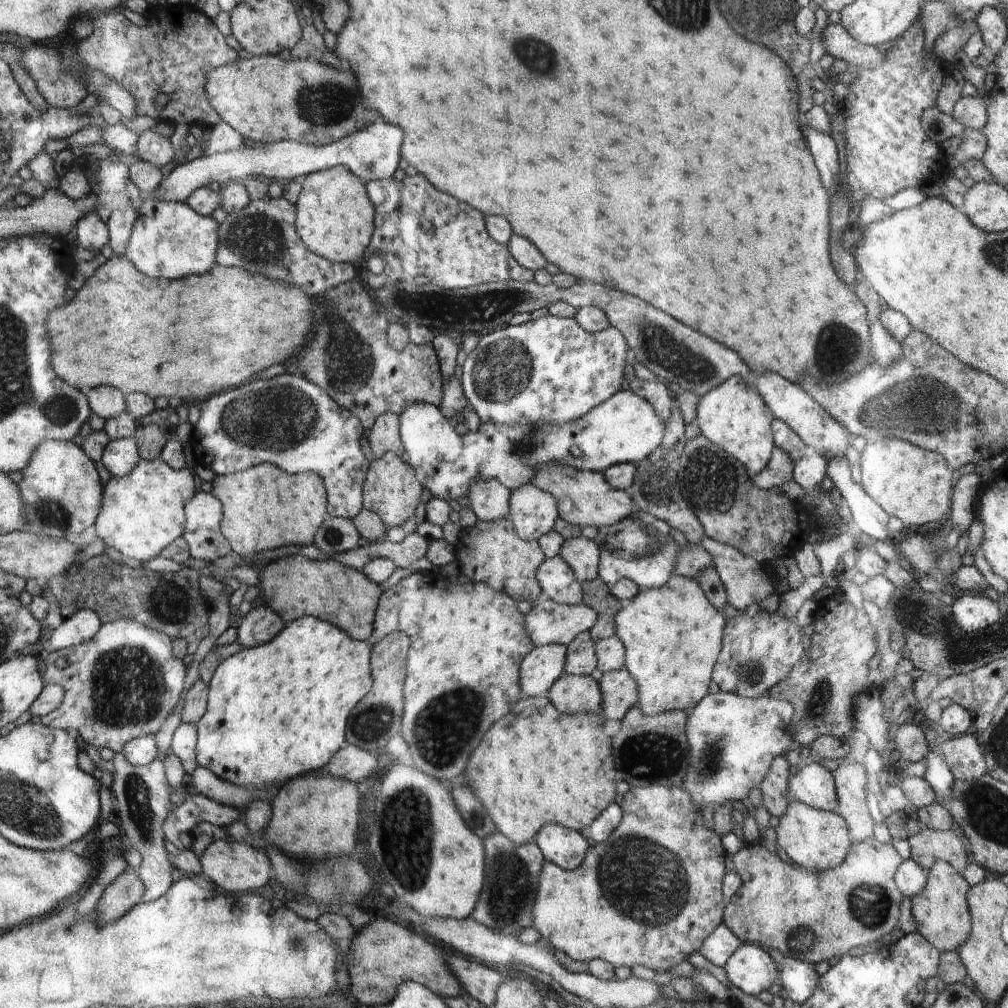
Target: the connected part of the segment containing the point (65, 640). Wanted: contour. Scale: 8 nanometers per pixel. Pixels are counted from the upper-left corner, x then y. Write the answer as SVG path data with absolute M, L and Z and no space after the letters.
M80 609L74 616L63 619L51 635L51 650L65 651L91 641L103 626L103 620L95 611Z

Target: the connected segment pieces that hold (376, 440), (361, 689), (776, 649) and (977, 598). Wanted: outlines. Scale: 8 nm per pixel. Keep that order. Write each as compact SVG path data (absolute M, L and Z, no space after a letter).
M384 413L376 420L374 426L366 435L369 446L376 459L382 458L386 453L394 453L404 458L405 446L398 436L398 416L394 413Z
M300 617L296 619L296 622L289 622L287 626L288 630L284 630L284 634L280 634L280 638L274 638L272 642L258 646L258 648L241 648L236 654L225 658L207 684L207 709L204 716L197 722L197 763L200 767L211 770L215 775L219 775L221 779L231 782L233 785L262 789L266 788L266 784L290 780L300 774L310 774L312 770L318 770L324 764L328 764L332 754L346 742L344 732L346 732L346 722L348 722L352 708L371 692L373 678L371 677L370 652L372 652L372 648L370 648L370 644L366 644L368 640L361 641L354 637L350 638L351 635L342 630L340 626L314 617Z
M745 612L730 618L724 629L724 654L719 654L720 666L716 666L716 684L722 691L743 697L757 699L768 693L768 690L781 683L792 666L802 660L800 630L795 617L787 620L775 612L774 616L757 613L748 616Z
M965 592L954 599L951 613L955 625L964 633L978 632L1000 618L997 603L976 592Z

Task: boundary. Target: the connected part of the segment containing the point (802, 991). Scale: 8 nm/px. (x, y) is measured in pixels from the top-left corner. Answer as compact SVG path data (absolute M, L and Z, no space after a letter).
M784 958L781 969L781 987L786 989L789 998L798 1004L806 1002L819 984L819 975L814 970L815 964L799 958Z

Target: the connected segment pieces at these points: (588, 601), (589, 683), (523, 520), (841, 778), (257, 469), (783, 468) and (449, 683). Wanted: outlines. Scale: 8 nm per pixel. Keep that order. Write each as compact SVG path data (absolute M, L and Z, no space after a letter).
M595 578L591 581L582 582L583 603L592 607L594 610L600 610L600 622L596 621L589 633L593 639L605 639L614 635L614 616L620 610L618 598L611 593L610 586L601 578Z
M567 672L551 686L546 696L564 714L602 713L602 690L592 675L571 675Z
M532 483L511 491L508 518L515 523L521 539L537 541L543 534L555 528L559 510L556 510L554 496Z
M847 757L838 762L837 769L832 774L839 791L839 809L836 812L846 821L851 842L859 843L872 837L874 821L866 804L867 774L863 765Z
M260 464L228 478L216 475L211 483L212 494L223 503L223 534L242 557L286 544L312 544L314 534L329 515L327 483L312 472L290 476L272 464Z
M776 447L767 468L754 477L755 485L761 489L782 487L793 478L793 458L784 449Z
M422 573L410 574L393 588L384 591L379 598L379 604L373 639L386 638L388 634L394 634L396 631L402 631L410 639L410 655L407 657L406 712L402 713L400 727L402 738L408 744L414 764L420 766L420 770L424 770L426 774L432 774L434 778L440 778L440 780L452 780L452 778L460 776L462 770L466 768L466 762L470 756L470 740L472 740L472 750L474 750L480 744L486 730L496 720L506 716L512 710L512 706L518 702L518 696L520 696L520 676L518 676L520 670L518 668L520 668L523 658L534 648L530 635L527 630L524 630L524 614L516 608L517 602L512 600L511 595L507 595L505 592L496 592L495 588L486 583L450 583L444 579L440 580L440 578L436 580L436 576L432 576L432 574L426 576Z

